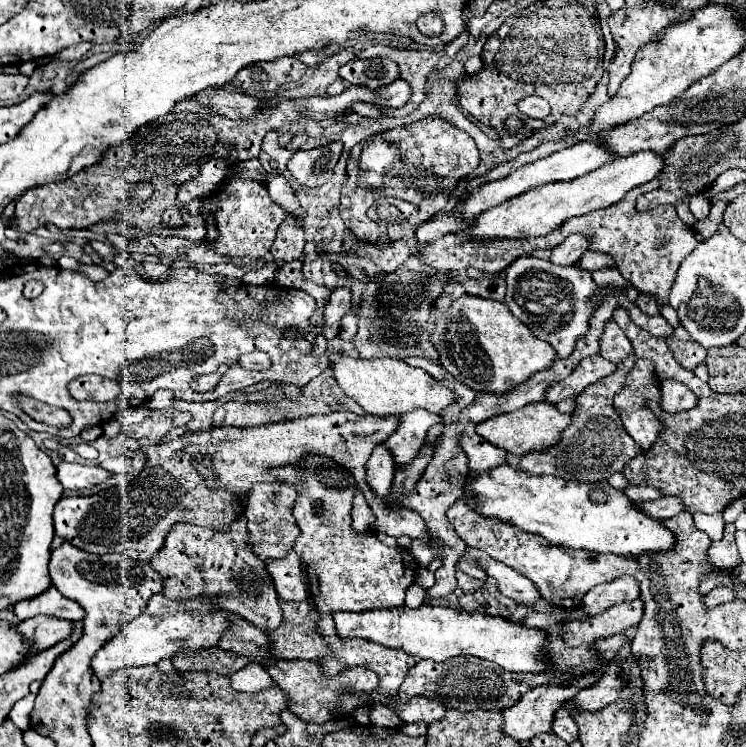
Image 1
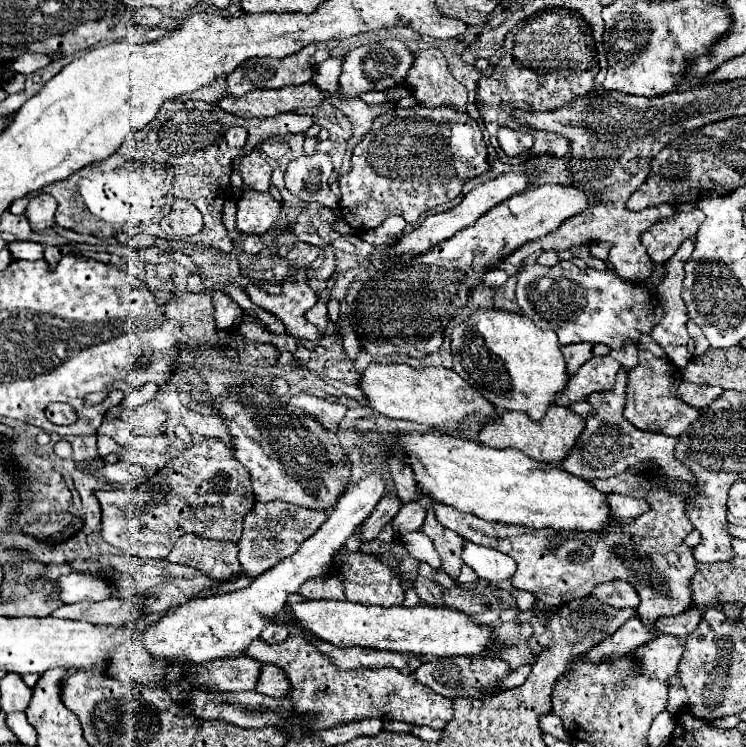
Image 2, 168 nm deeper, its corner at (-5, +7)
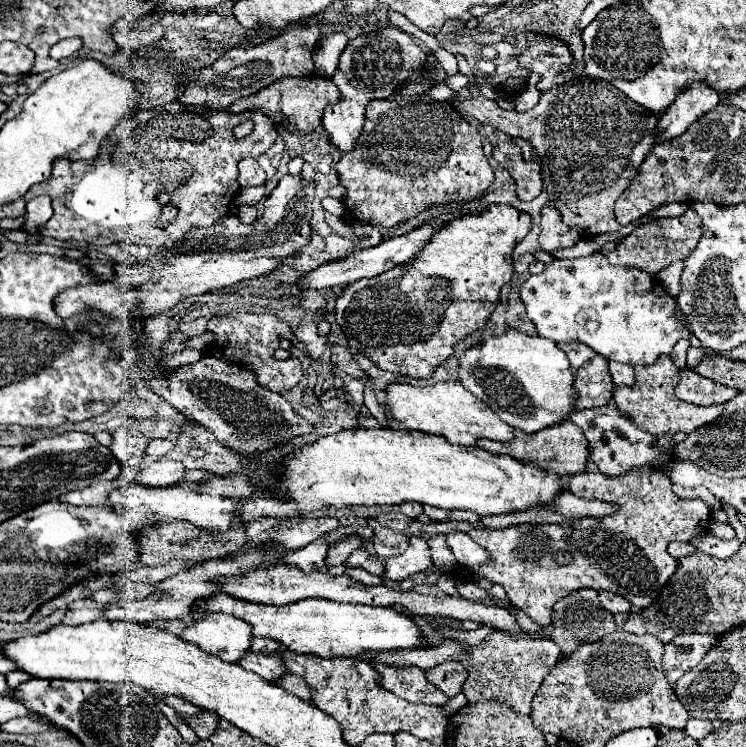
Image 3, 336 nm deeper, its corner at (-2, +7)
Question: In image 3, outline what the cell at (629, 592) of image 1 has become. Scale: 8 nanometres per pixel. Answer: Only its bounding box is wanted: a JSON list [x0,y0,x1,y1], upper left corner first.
[598,592,632,614]

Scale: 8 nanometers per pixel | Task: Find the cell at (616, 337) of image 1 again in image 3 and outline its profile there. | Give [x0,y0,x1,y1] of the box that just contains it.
[610,362,634,386]

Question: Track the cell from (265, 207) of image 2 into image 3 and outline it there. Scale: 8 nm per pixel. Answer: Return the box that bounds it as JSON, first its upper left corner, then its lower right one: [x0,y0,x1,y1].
[238,206,258,224]

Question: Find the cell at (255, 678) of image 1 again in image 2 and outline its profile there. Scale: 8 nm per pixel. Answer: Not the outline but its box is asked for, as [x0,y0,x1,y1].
[255,664,291,698]

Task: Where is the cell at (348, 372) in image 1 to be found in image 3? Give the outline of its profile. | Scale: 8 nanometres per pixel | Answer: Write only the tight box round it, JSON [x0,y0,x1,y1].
[386,382,514,446]

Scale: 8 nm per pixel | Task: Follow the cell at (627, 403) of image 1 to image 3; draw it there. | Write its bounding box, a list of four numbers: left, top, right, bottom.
[614,356,722,436]

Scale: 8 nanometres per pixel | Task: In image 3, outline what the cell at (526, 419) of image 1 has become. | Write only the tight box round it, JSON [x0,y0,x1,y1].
[476,420,588,476]

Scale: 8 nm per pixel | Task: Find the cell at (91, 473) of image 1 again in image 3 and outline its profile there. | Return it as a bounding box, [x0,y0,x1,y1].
[136,460,184,486]

